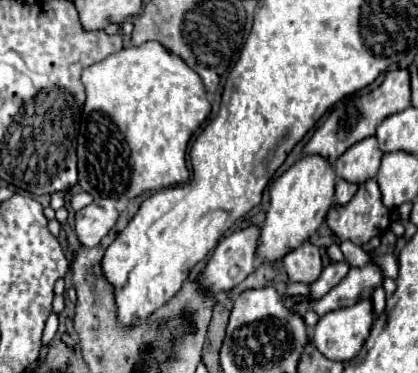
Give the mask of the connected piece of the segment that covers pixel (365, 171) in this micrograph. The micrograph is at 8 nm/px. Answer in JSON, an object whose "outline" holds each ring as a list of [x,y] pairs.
{"outline":[[[368,137],[356,145],[352,145],[336,163],[334,163],[334,173],[338,179],[344,177],[348,183],[362,185],[368,179],[376,177],[380,169],[380,159],[382,151],[378,149],[376,137]]]}

